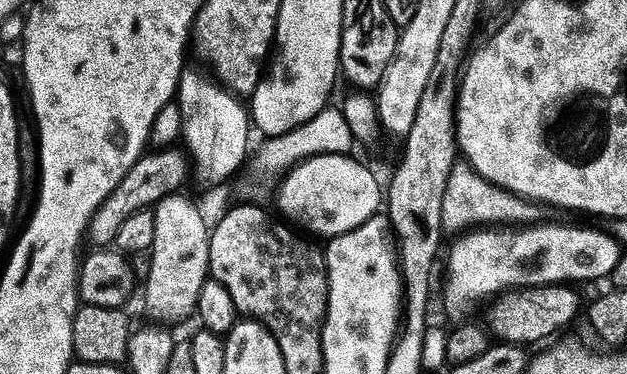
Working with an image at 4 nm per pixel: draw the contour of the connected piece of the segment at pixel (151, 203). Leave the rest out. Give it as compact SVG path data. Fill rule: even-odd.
M161 149L143 155L94 215L87 232L89 243L92 242L92 246L96 248L111 247L118 239L120 228L132 214L149 211L157 207L164 197L177 195L183 189L181 187L187 182L189 174L192 174L192 164L183 149Z

